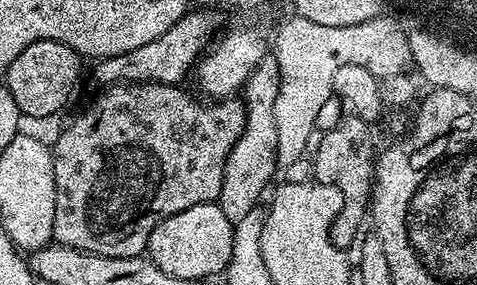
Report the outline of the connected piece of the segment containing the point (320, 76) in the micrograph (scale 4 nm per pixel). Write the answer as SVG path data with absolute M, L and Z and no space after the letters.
M293 16L278 28L277 43L272 43L271 50L279 64L279 96L275 99L277 165L284 168L306 157L309 137L317 126L321 109L328 104L329 97L334 97L335 72L343 64L364 66L373 62L369 70L381 80L381 22L373 18L354 26L328 26Z

